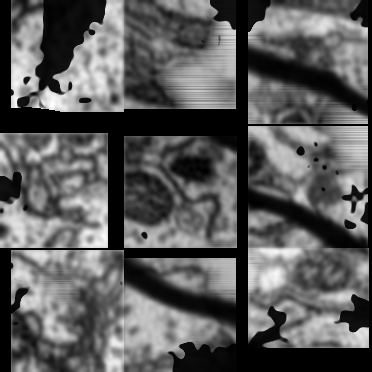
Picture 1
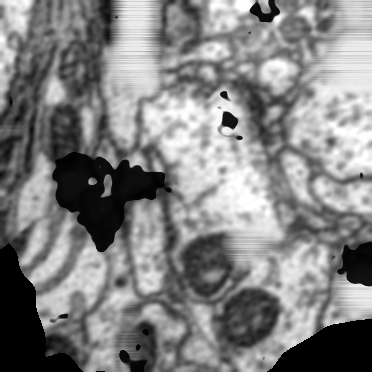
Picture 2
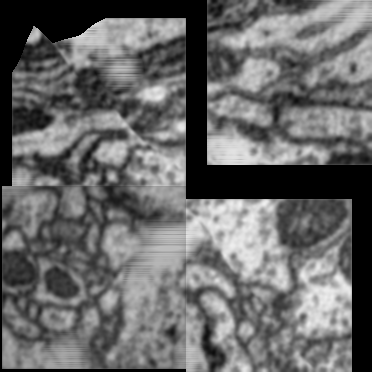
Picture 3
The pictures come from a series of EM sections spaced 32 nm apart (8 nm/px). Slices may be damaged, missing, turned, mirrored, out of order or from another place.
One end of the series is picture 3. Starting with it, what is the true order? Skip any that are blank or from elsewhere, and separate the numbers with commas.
3, 2, 1

